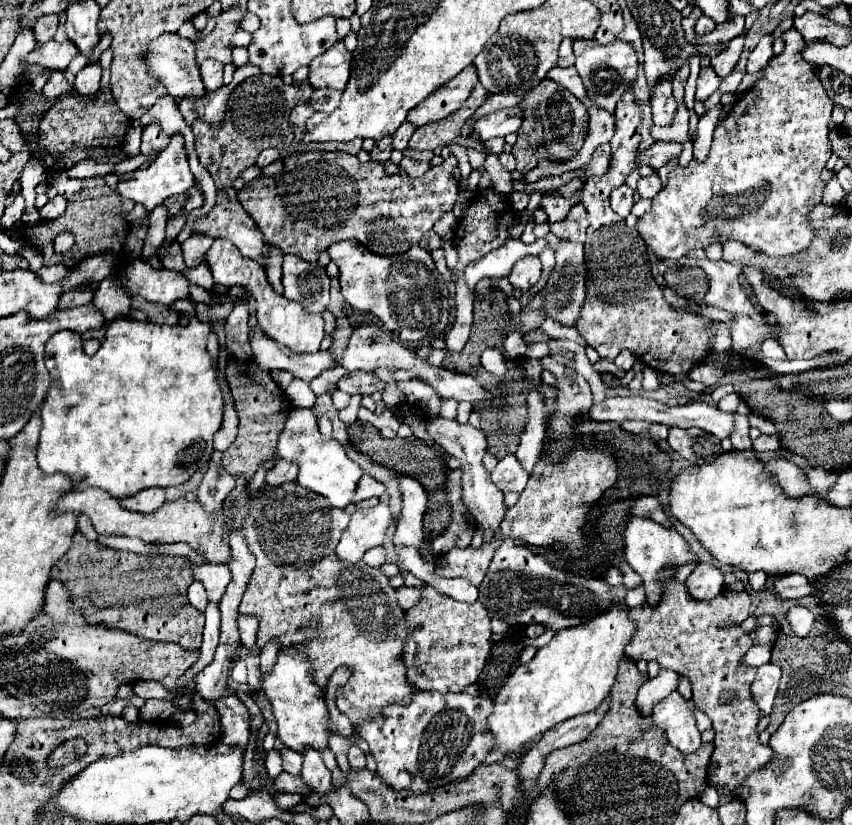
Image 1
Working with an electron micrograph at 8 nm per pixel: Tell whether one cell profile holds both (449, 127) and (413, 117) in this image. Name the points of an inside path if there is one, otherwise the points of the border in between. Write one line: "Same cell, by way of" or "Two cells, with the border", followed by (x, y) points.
Two cells, with the border (417, 127), (425, 126), (430, 122), (442, 121), (456, 110), (459, 110), (463, 103), (469, 99), (474, 86), (479, 81)

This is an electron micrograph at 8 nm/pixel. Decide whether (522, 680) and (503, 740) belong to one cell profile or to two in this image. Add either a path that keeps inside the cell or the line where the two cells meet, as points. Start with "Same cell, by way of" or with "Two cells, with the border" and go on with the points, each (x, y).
Same cell, by way of (507, 717)

